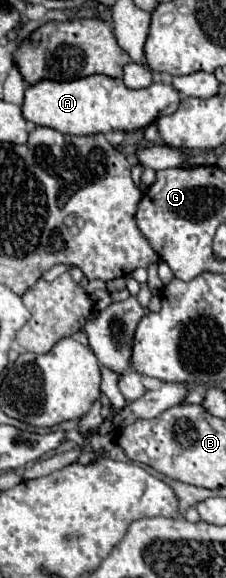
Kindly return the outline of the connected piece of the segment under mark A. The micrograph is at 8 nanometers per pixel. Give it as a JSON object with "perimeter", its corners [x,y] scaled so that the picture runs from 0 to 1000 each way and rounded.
{"perimeter":[[[385,131],[323,142],[190,138],[119,149],[102,201],[164,218],[243,221],[279,232],[473,232],[500,225],[597,228],[677,215],[712,197],[765,197],[792,187],[792,159],[757,145],[686,142],[624,156],[562,152],[535,138],[482,131]]]}

